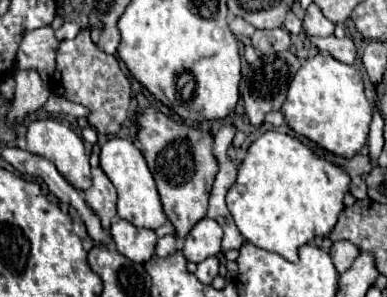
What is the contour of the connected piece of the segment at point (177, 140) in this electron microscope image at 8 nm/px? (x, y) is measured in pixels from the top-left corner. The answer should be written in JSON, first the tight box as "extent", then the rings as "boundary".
{"extent":[136,95,218,241],"boundary":[[[138,95],[136,97],[136,121],[138,121],[138,139],[140,139],[140,149],[146,157],[148,169],[152,171],[158,193],[164,205],[164,213],[168,215],[168,221],[176,227],[176,237],[182,241],[190,229],[206,217],[208,209],[208,197],[210,197],[210,187],[214,183],[214,177],[218,173],[216,159],[212,155],[212,135],[204,133],[194,127],[178,125],[172,119],[168,119],[164,113],[152,109],[146,101],[146,97]]]}

